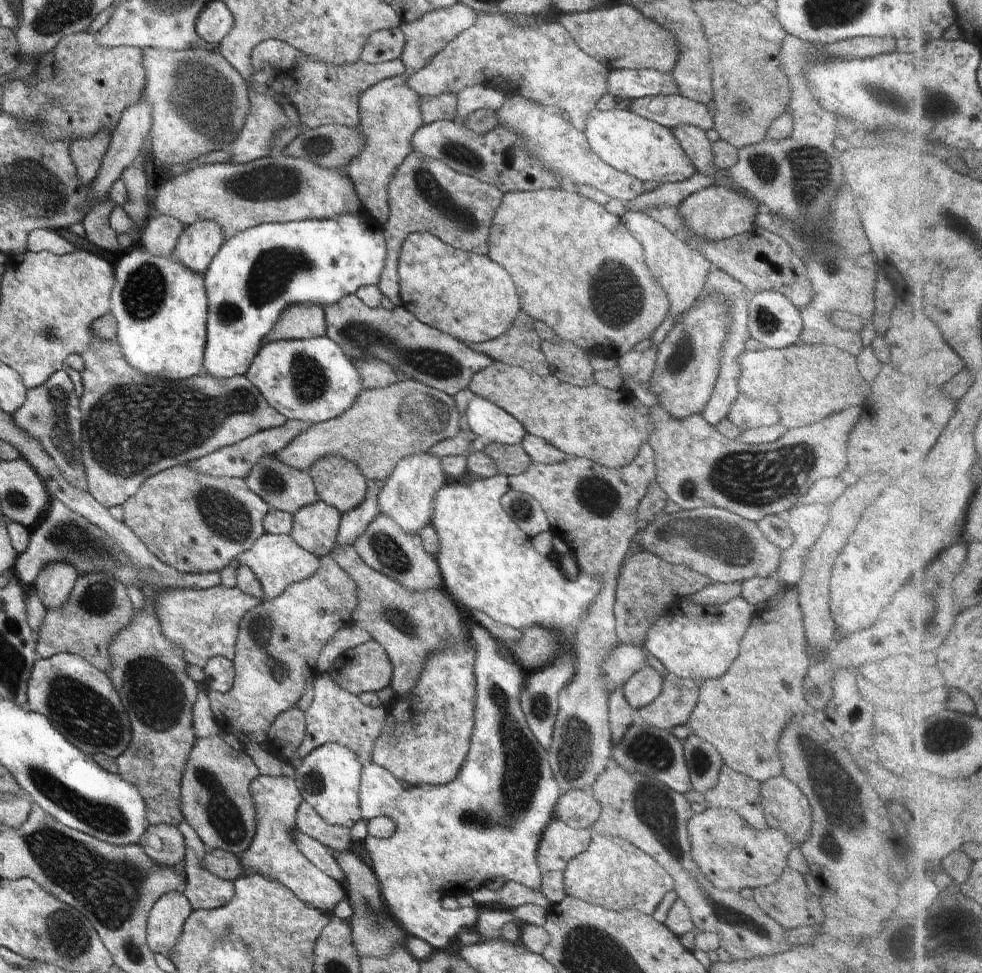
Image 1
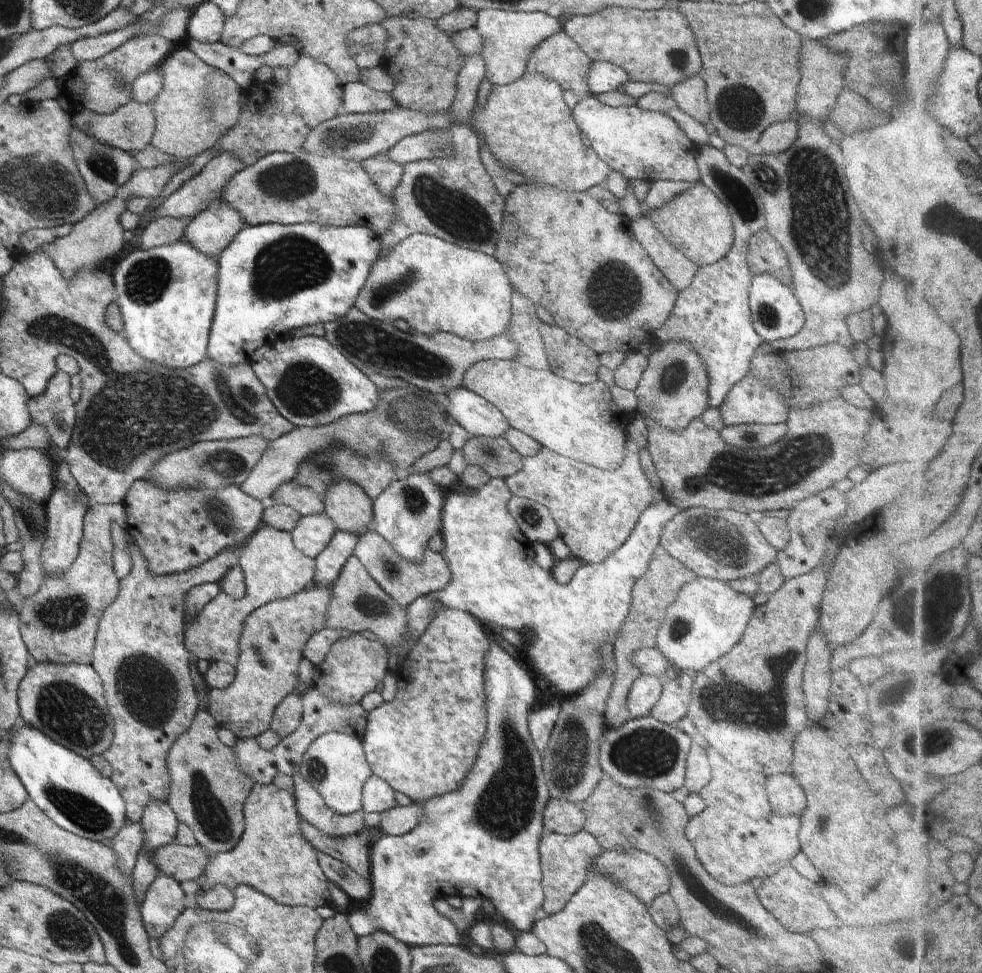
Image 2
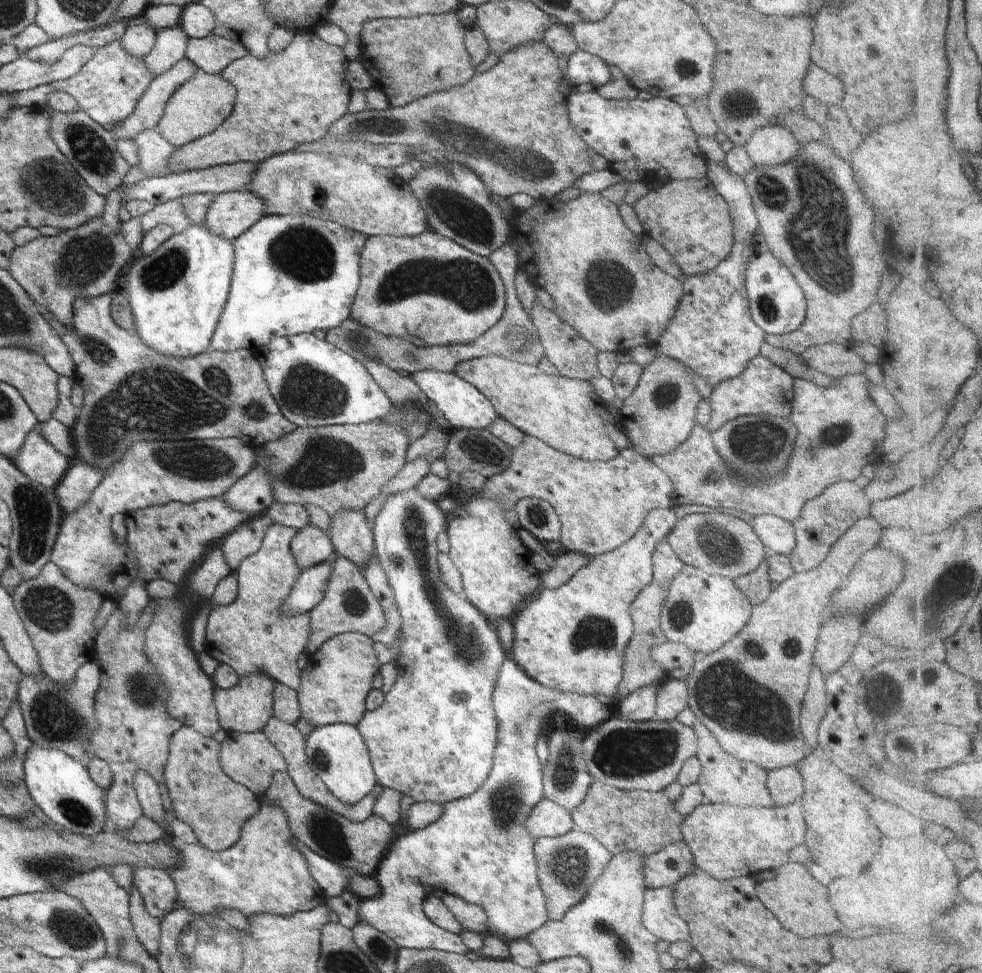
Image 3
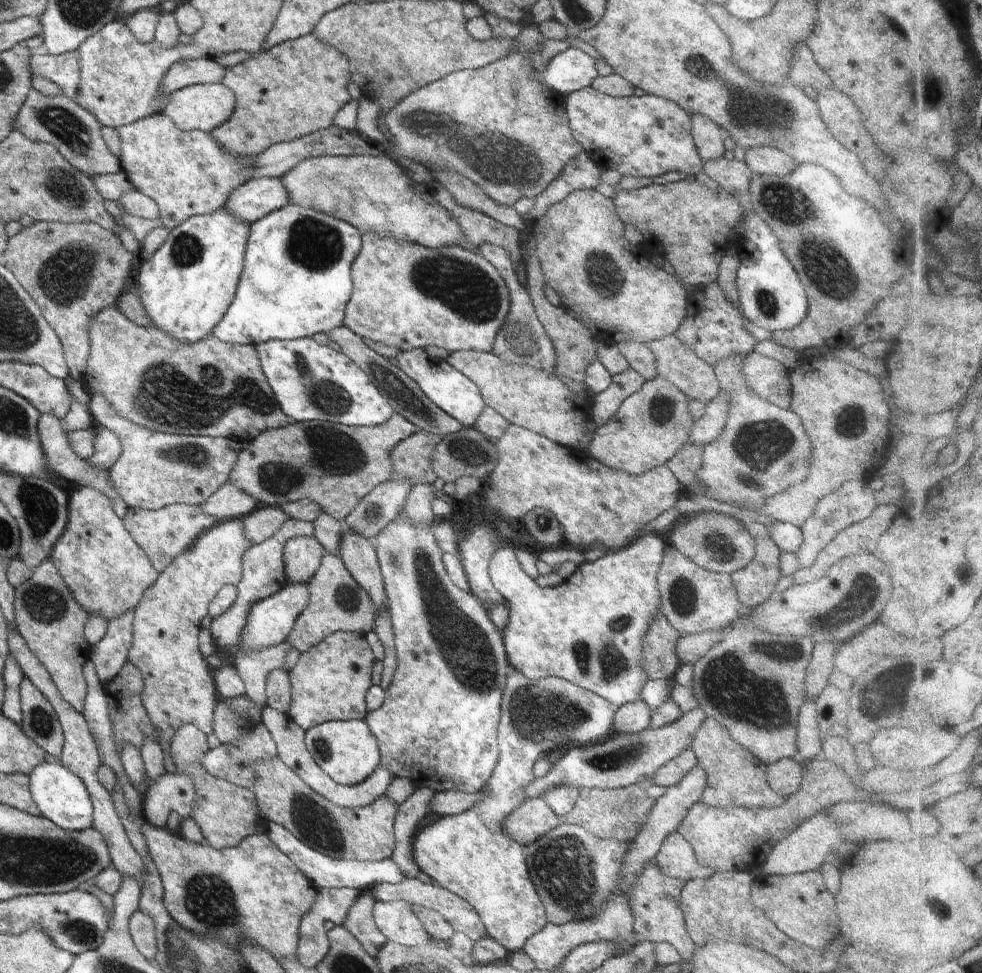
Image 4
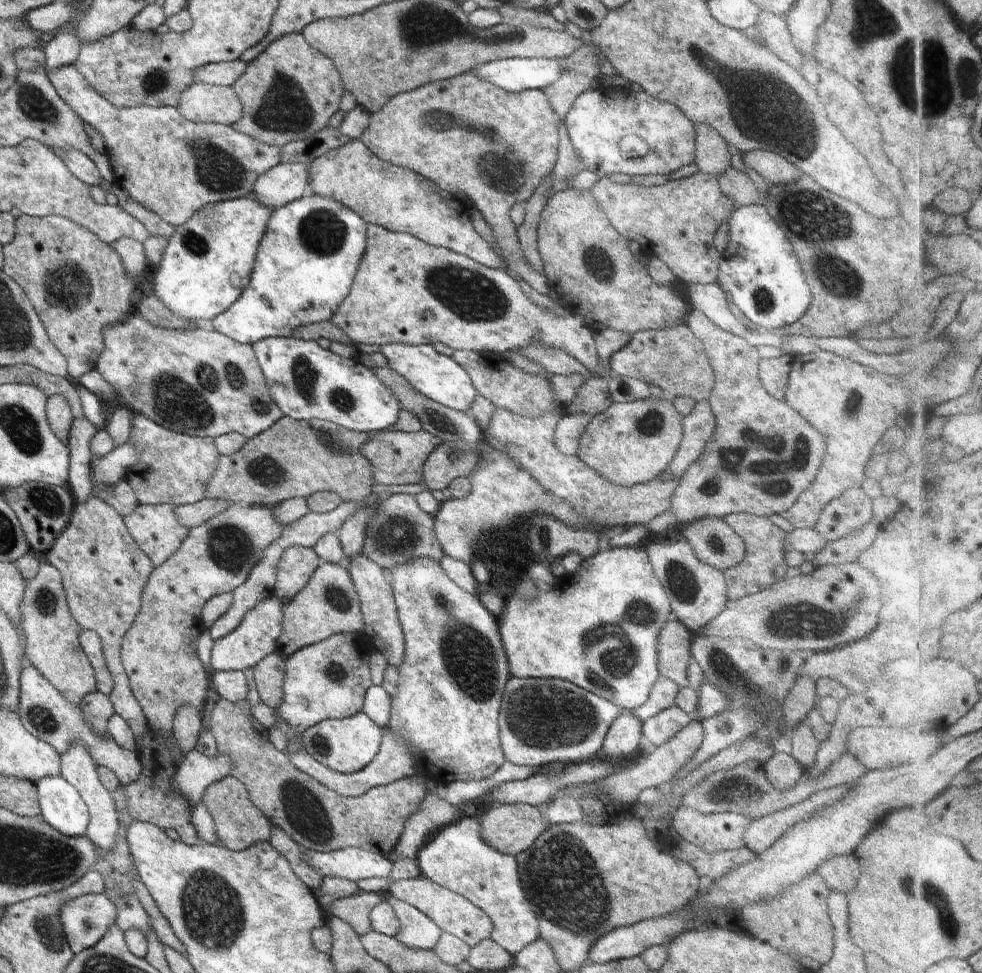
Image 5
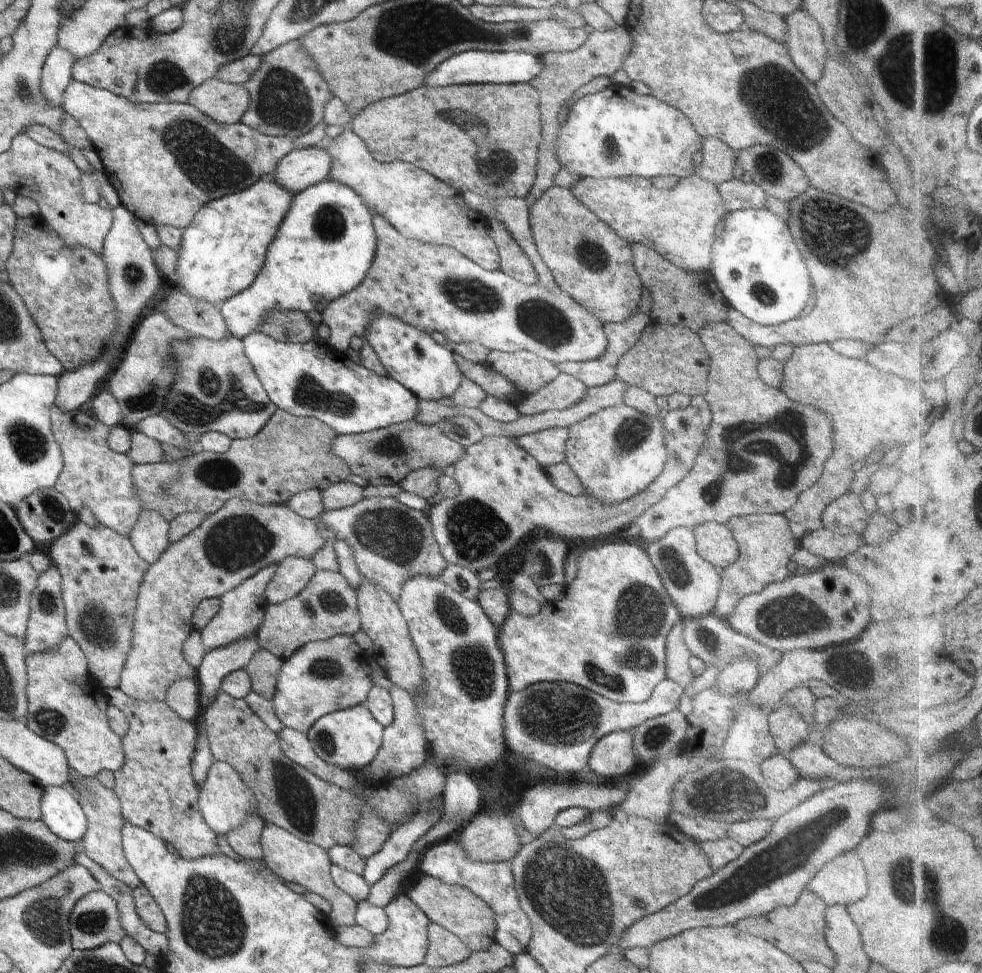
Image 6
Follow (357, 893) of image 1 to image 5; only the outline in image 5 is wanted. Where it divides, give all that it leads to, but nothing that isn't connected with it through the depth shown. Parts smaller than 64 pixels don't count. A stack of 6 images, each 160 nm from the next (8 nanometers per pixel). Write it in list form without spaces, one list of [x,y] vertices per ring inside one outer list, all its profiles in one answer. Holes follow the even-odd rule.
[[[218,699],[213,706],[212,724],[209,731],[217,744],[217,752],[228,755],[231,758],[230,776],[237,778],[249,792],[252,804],[271,822],[272,826],[282,829],[290,835],[290,838],[309,851],[329,853],[346,847],[356,847],[368,852],[380,853],[387,856],[396,846],[400,838],[404,821],[423,802],[426,794],[425,782],[434,773],[419,772],[414,777],[406,777],[383,787],[371,788],[362,796],[341,797],[333,790],[326,788],[305,772],[292,766],[288,757],[280,752],[269,738],[269,729],[264,728],[254,717],[249,702],[230,702],[226,699]]]

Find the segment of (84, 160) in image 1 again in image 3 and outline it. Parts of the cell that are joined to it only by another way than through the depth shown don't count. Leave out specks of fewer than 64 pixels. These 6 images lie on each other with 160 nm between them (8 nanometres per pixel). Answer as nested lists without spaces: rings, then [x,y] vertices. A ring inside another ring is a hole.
[[[190,59],[179,60],[167,73],[152,80],[134,112],[116,123],[110,132],[116,139],[132,140],[142,131],[156,129],[168,99],[196,72],[196,69],[197,66]]]

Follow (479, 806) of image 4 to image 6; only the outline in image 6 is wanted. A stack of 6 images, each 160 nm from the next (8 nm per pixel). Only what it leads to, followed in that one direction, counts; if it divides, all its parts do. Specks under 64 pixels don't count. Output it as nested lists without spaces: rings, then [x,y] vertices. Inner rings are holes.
[[[666,678],[643,703],[617,703],[587,688],[567,683],[542,681],[523,691],[512,691],[503,710],[503,735],[510,754],[552,769],[562,777],[582,780],[590,774],[588,759],[595,744],[608,733],[633,731],[651,718],[671,713],[679,705],[685,690]],[[449,836],[429,845],[420,856],[418,870],[432,878],[441,880],[444,884],[470,889],[494,911],[496,916],[495,942],[502,948],[508,949],[513,957],[526,950],[532,940],[533,930],[528,915],[520,906],[509,862],[473,861],[469,858],[465,848],[454,839],[454,836]]]

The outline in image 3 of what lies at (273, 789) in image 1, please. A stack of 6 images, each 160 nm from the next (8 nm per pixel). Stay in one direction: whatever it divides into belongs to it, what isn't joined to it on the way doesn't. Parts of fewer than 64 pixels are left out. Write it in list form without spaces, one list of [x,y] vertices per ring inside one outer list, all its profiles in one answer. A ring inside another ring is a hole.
[[[264,795],[257,797],[260,808],[241,828],[240,840],[230,848],[221,851],[211,851],[202,845],[177,843],[177,851],[183,864],[176,869],[164,869],[174,881],[177,890],[177,906],[197,915],[214,915],[218,911],[231,908],[242,912],[248,918],[252,915],[268,913],[278,916],[290,916],[298,911],[311,911],[318,908],[326,900],[325,892],[318,886],[310,874],[308,863],[301,850],[298,850],[297,839],[291,833],[288,817],[284,809],[276,803],[271,803]]]

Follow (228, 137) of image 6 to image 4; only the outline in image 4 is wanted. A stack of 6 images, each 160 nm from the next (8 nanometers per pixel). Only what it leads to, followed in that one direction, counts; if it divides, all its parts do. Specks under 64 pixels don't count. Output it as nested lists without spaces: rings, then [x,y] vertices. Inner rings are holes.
[[[68,51],[59,55],[32,55],[29,71],[36,77],[47,78],[62,89],[64,95],[75,100],[79,91],[79,52]],[[162,112],[138,119],[129,125],[116,127],[121,138],[122,163],[125,175],[136,185],[138,191],[150,197],[159,206],[159,214],[164,227],[173,229],[196,215],[207,215],[222,210],[225,202],[236,187],[248,181],[256,170],[254,157],[233,155],[225,151],[210,133],[204,131],[180,130],[174,121]]]

